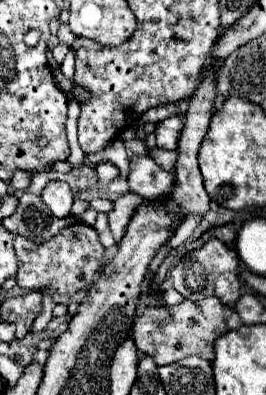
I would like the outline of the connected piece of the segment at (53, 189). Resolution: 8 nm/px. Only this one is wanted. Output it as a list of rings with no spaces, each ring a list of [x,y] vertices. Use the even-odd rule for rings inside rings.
[[[49,181],[41,193],[41,199],[55,217],[69,217],[73,205],[71,187],[65,181]]]

